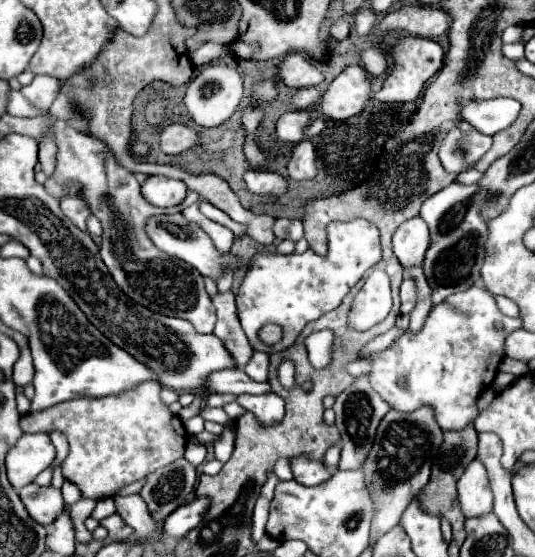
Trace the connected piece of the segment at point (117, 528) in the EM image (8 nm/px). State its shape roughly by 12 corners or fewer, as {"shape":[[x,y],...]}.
{"shape":[[116,513],[102,519],[108,541],[128,541],[134,535]]}

